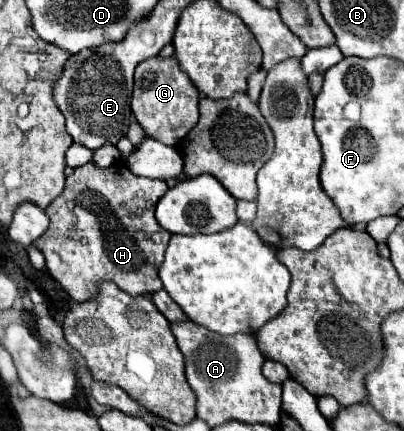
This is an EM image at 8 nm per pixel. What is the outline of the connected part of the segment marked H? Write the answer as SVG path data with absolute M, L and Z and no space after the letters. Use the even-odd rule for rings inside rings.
M123 159L115 161L107 169L97 167L95 163L81 165L65 179L63 193L45 209L51 225L45 231L45 237L39 237L33 245L41 249L47 261L47 271L69 293L69 297L75 301L87 301L97 293L99 281L113 281L129 295L147 295L163 287L157 271L171 235L157 223L155 207L167 189L165 181L133 175Z

